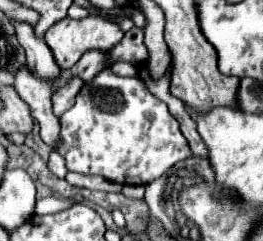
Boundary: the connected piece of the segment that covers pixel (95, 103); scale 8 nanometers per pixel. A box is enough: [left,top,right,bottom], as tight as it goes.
[58,69,192,185]

